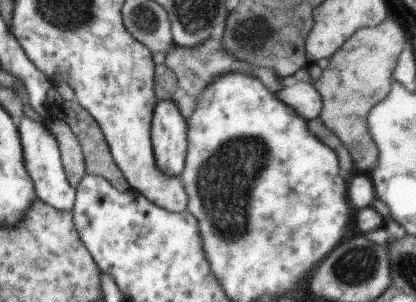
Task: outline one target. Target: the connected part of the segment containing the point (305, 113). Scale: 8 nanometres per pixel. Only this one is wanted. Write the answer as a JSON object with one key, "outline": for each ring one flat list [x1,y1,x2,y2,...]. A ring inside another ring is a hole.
{"outline":[[292,76,282,80,281,88,274,95,304,121,317,118,322,105,313,83,299,82]]}

